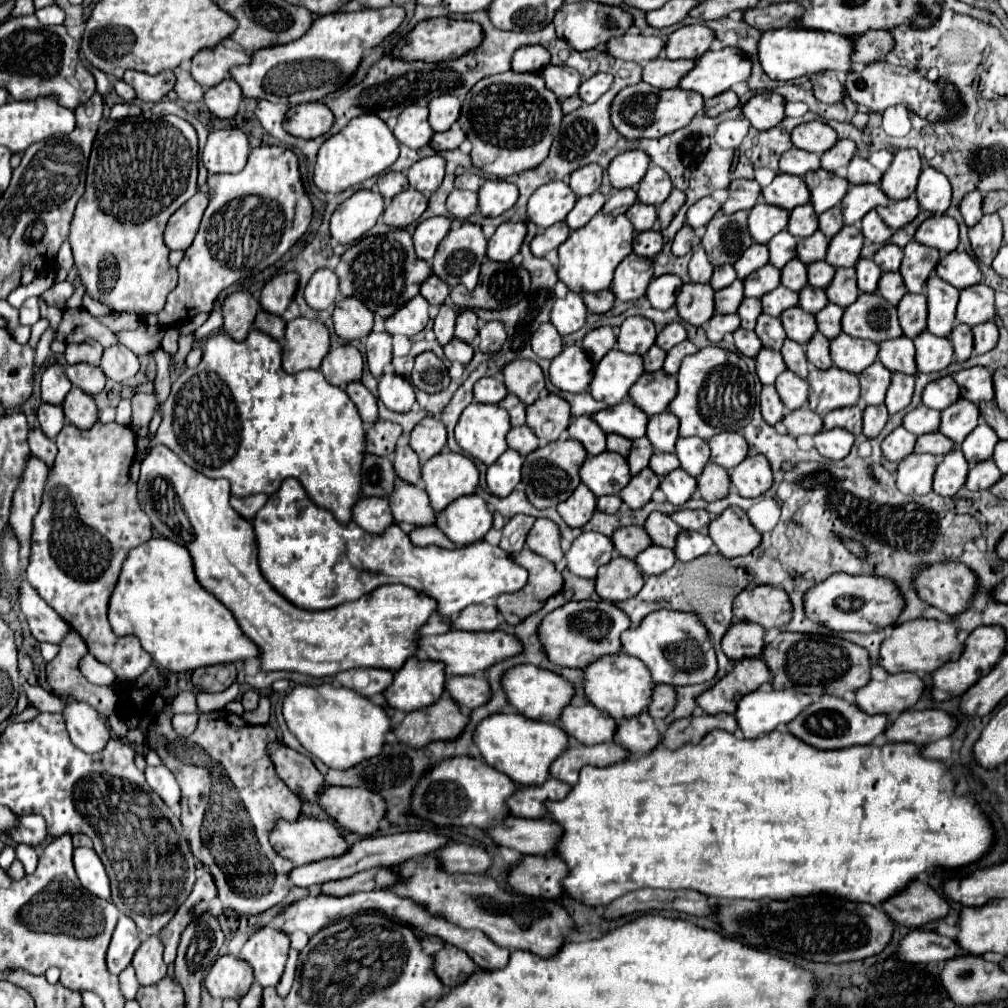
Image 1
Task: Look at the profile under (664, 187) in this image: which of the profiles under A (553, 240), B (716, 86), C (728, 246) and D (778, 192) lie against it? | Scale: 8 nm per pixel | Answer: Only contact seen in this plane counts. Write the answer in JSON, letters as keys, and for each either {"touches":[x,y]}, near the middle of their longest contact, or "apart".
{"A":"apart","B":"apart","C":"apart","D":"apart"}

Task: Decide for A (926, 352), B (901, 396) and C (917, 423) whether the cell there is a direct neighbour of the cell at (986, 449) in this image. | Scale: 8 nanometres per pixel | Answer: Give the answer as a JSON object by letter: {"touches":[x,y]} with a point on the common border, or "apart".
{"A":"apart","B":"apart","C":"apart"}

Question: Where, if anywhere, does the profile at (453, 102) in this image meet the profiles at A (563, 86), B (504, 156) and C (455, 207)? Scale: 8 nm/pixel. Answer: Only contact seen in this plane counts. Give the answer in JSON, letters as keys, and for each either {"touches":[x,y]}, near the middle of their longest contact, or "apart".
{"A":"apart","B":{"touches":[460,110]},"C":"apart"}

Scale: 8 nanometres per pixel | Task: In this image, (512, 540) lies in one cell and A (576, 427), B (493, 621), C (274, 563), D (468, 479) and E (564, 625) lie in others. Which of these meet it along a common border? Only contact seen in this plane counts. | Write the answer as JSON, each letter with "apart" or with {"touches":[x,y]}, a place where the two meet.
{"A":"apart","B":"apart","C":{"touches":[505,550]},"D":"apart","E":"apart"}

